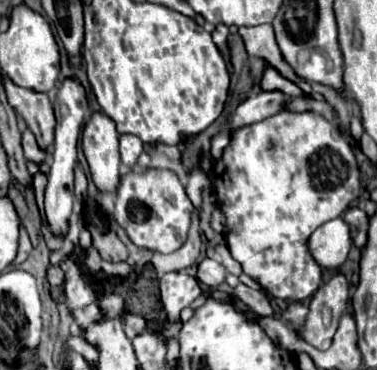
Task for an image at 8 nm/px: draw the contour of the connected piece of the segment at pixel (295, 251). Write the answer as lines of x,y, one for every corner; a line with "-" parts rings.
281,111
269,119
237,129
223,157
213,163
209,179
217,197
217,207
225,215
227,247
231,257
241,263
243,273
267,289
275,299
303,301
315,295
321,285
321,267
309,253
309,237
325,221
343,215
361,191
355,155
339,127
319,113

